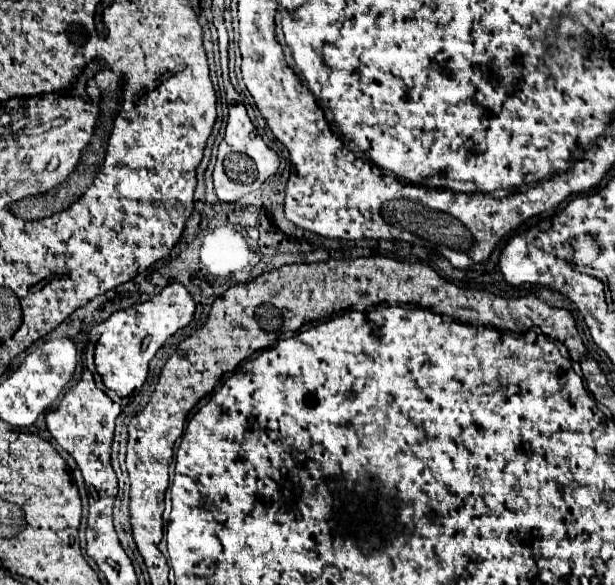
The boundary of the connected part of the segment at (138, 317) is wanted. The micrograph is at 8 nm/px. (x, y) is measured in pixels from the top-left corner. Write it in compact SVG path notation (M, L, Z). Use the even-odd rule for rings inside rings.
M171 283L153 299L117 311L107 321L99 323L91 335L99 335L95 343L95 369L101 375L107 391L119 399L127 399L129 395L137 393L147 379L149 361L175 331L193 319L193 313L195 303L187 289L181 283Z

